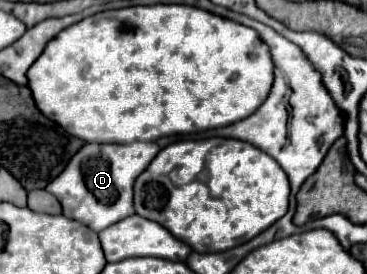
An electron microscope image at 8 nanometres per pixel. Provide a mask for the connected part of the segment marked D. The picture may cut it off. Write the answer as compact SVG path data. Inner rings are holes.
M155 142L131 144L83 144L69 160L69 166L49 182L47 190L61 202L63 216L89 226L95 232L131 216L133 210L133 182L149 166L161 148Z

